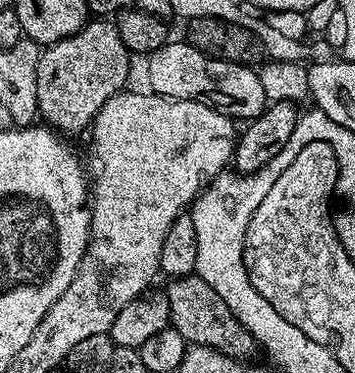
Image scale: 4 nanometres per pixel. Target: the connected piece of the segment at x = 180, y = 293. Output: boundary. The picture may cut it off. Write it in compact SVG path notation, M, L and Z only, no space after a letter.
M197 275L179 277L169 282L164 295L165 307L169 309L169 324L183 339L195 345L203 345L226 353L244 357L256 349L256 342L240 322L230 313L228 306L212 291L212 287Z

